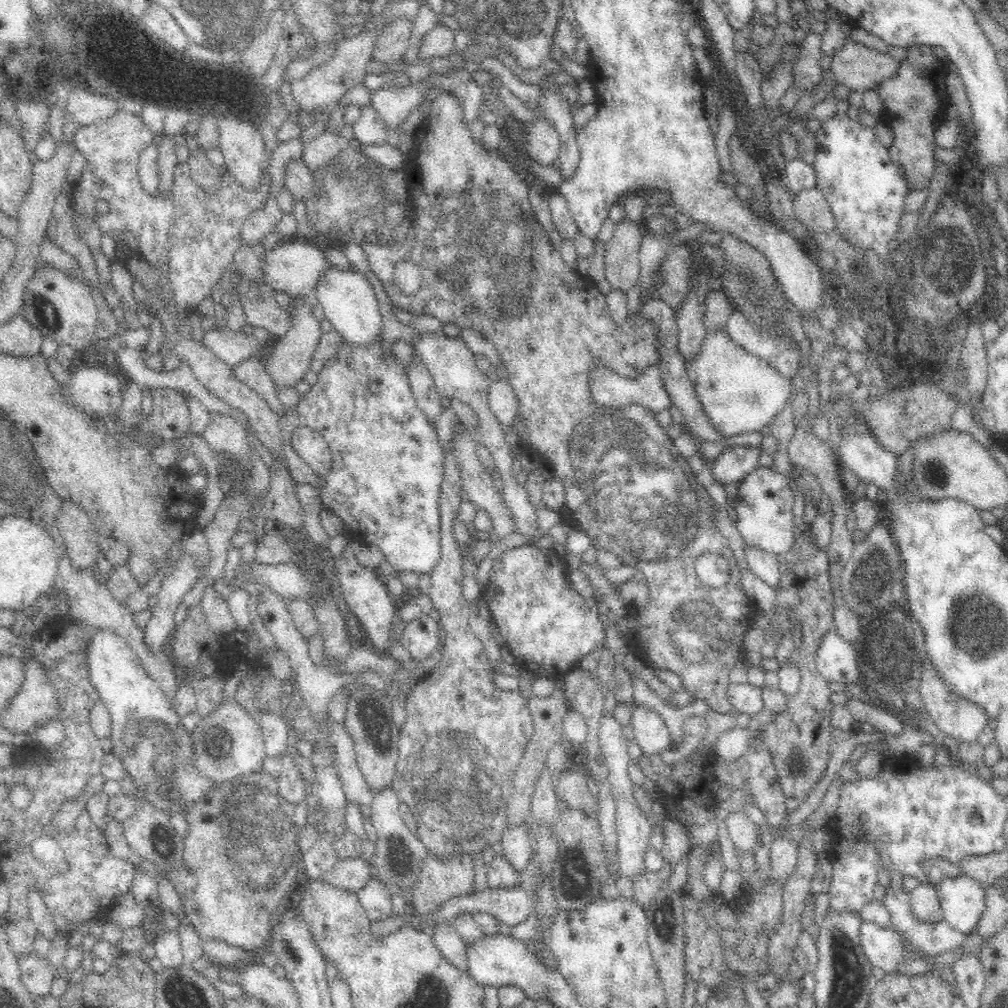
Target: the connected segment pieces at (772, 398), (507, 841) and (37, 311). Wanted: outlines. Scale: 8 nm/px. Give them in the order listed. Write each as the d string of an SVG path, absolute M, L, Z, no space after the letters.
M725 328L704 334L700 352L692 360L686 360L685 369L709 424L726 439L762 433L786 409L792 390L791 379L734 342Z
M528 823L510 827L501 835L501 854L506 861L521 875L530 862L530 837L528 837Z
M43 261L37 266L24 288L24 297L22 302L22 315L32 327L36 327L44 337L57 342L58 345L71 346L76 352L84 352L96 342L94 334L99 326L97 319L97 309L95 300L92 298L90 289L80 283L80 281L69 277L66 273L54 268L47 261Z

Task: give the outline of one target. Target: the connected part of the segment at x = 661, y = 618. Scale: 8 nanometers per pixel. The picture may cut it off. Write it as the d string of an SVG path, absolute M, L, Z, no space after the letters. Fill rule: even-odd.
M700 483L694 484L694 492L700 492L698 502L698 532L684 550L684 558L640 558L630 554L630 566L638 569L648 587L648 604L641 609L626 606L623 616L632 620L626 640L629 652L644 660L656 670L669 671L684 683L686 691L696 699L704 699L712 711L733 714L726 699L726 690L731 684L729 675L736 663L745 658L743 638L745 632L754 626L760 610L746 594L741 576L732 576L722 589L702 585L695 573L692 554L720 552L724 558L733 554L728 542L716 530L710 517L713 501Z

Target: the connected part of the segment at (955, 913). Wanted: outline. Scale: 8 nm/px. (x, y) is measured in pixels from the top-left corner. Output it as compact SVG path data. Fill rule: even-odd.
M958 876L935 885L942 920L964 935L974 933L985 908L985 890L974 878Z

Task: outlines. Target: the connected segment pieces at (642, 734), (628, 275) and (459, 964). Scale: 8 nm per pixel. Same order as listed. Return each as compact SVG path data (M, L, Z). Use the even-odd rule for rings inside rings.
M637 705L631 714L630 725L641 752L647 757L672 750L670 731L656 711Z
M623 220L604 242L604 277L613 290L629 291L639 280L639 250L645 235L642 221Z
M452 920L439 924L431 934L435 948L452 966L466 971L467 950Z

